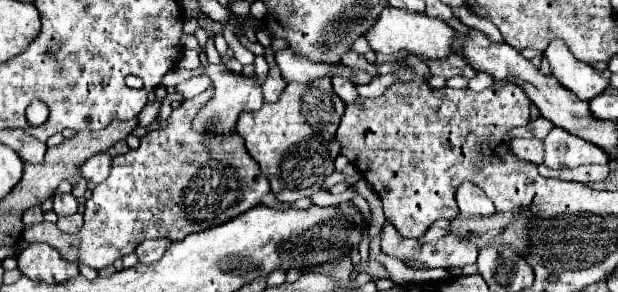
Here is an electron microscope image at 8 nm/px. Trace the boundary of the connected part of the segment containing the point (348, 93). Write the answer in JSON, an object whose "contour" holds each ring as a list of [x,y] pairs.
{"contour":[[[333,76],[333,88],[335,88],[335,92],[337,92],[337,96],[345,102],[345,104],[349,104],[351,100],[357,100],[357,90],[355,90],[355,86],[347,80],[347,78],[341,78],[341,76]]]}

